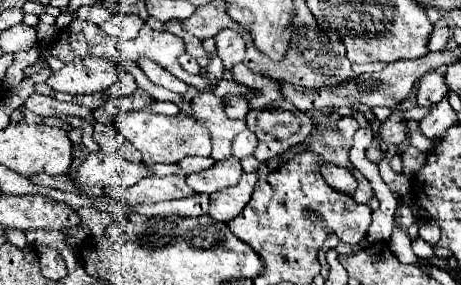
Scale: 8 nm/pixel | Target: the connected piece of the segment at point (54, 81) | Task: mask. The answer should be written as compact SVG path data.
M85 56L67 62L59 72L53 72L47 84L55 92L67 94L95 94L109 90L117 82L117 66L105 58Z

